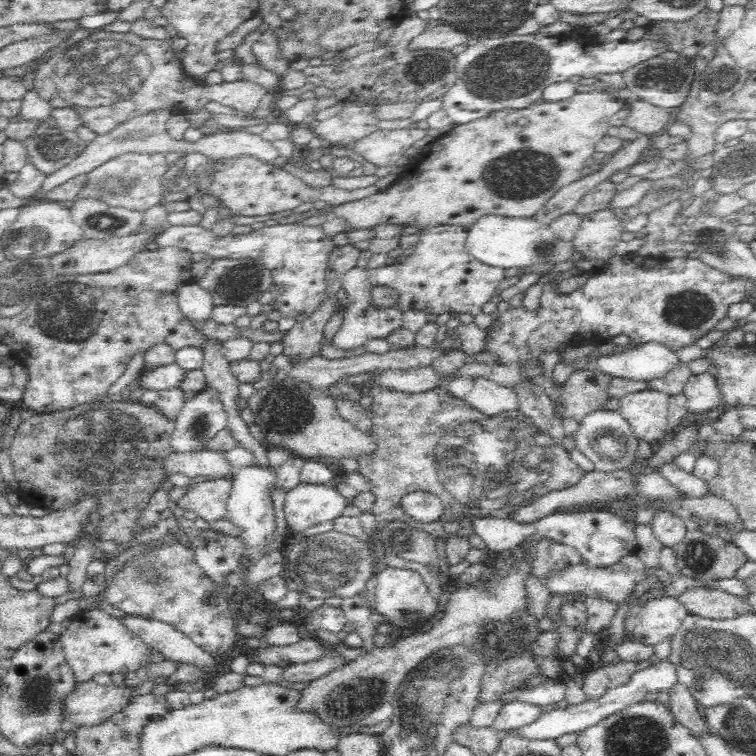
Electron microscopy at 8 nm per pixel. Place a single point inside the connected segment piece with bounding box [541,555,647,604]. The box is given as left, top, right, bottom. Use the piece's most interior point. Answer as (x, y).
(617, 583)

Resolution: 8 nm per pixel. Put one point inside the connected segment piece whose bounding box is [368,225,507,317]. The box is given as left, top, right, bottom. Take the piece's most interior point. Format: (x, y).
(440, 277)

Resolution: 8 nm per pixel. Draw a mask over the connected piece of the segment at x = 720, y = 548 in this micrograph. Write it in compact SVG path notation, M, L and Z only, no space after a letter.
M687 530L684 541L673 548L681 574L701 581L732 579L748 561L744 552L722 538L705 534L700 530Z

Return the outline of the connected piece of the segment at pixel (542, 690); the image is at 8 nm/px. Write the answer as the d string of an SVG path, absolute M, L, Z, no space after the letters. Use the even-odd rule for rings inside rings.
M547 679L532 689L513 689L500 696L498 702L508 703L514 700L533 705L547 706L558 704L566 698L566 684L559 679Z

